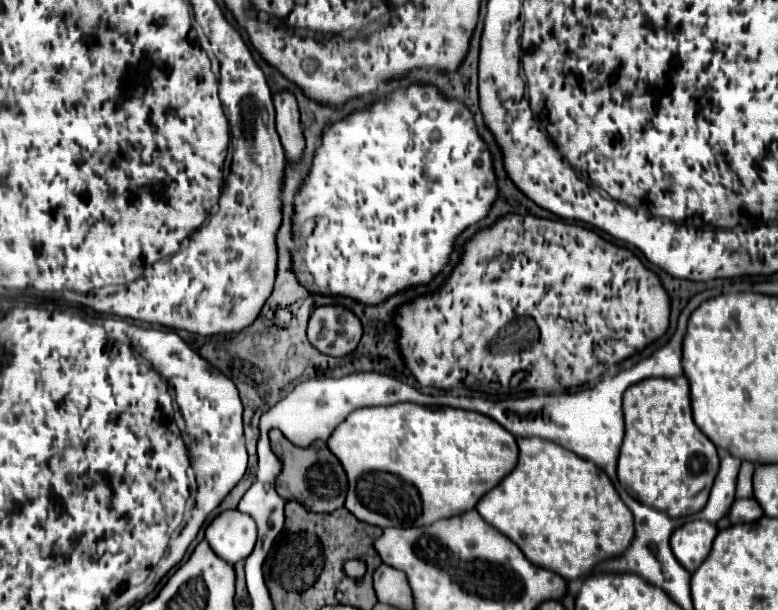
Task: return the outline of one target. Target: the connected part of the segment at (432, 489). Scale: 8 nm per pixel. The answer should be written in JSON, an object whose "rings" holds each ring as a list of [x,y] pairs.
{"rings":[[[419,404],[359,408],[337,426],[327,440],[327,446],[341,460],[349,478],[345,508],[361,522],[379,528],[435,524],[435,520],[473,510],[489,488],[495,488],[495,484],[499,484],[499,480],[503,480],[503,476],[515,468],[515,460],[519,456],[517,438],[503,430],[495,420],[479,412]]]}

